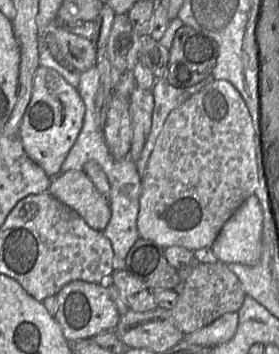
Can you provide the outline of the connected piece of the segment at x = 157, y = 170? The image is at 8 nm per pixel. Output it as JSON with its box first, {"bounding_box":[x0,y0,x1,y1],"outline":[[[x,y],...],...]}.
{"bounding_box":[139,80,257,251],"outline":[[[214,80],[170,112],[156,139],[141,175],[139,236],[163,248],[181,246],[191,251],[211,248],[226,221],[255,193],[257,180],[254,128],[248,108],[229,81]]]}

